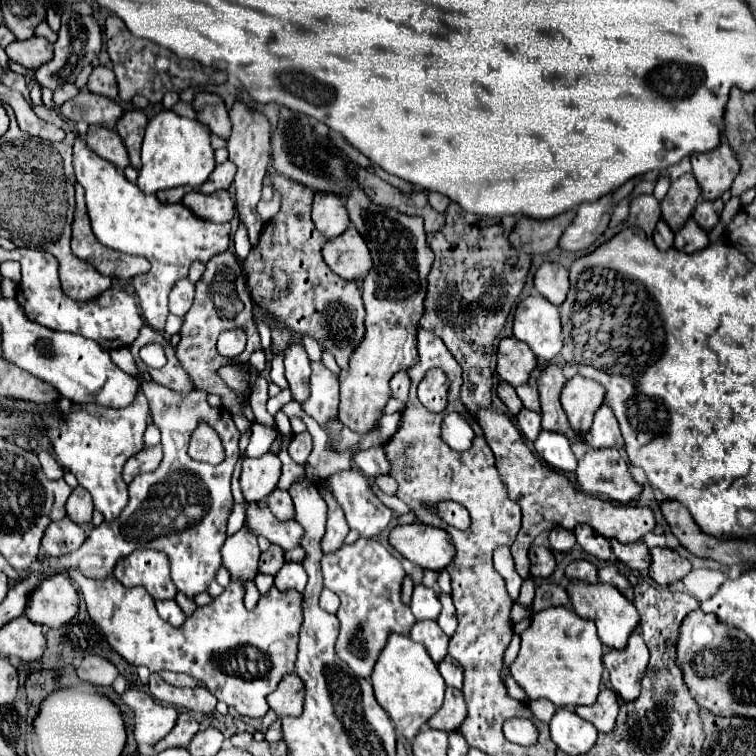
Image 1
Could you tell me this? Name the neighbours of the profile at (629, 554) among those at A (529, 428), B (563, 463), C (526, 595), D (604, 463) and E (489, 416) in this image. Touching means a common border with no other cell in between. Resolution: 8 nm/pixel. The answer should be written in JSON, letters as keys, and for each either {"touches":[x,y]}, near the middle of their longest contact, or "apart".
{"A":"apart","B":"apart","C":"apart","D":"apart","E":{"touches":[625,543]}}

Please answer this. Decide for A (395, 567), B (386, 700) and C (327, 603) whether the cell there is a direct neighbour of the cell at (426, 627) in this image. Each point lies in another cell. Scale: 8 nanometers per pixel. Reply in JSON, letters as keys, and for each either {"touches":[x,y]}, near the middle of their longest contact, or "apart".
{"A":{"touches":[412,627]},"B":{"touches":[424,648]},"C":"apart"}

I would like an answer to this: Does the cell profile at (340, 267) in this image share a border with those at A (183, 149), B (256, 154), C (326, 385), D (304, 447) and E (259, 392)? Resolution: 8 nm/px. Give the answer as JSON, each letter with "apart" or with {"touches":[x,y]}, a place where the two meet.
{"A":"apart","B":"apart","C":"apart","D":"apart","E":"apart"}

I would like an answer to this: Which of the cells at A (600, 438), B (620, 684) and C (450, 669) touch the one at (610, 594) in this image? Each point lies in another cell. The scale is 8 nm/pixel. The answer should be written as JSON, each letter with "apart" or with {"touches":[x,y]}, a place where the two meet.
{"A":"apart","B":{"touches":[626,643]},"C":"apart"}

